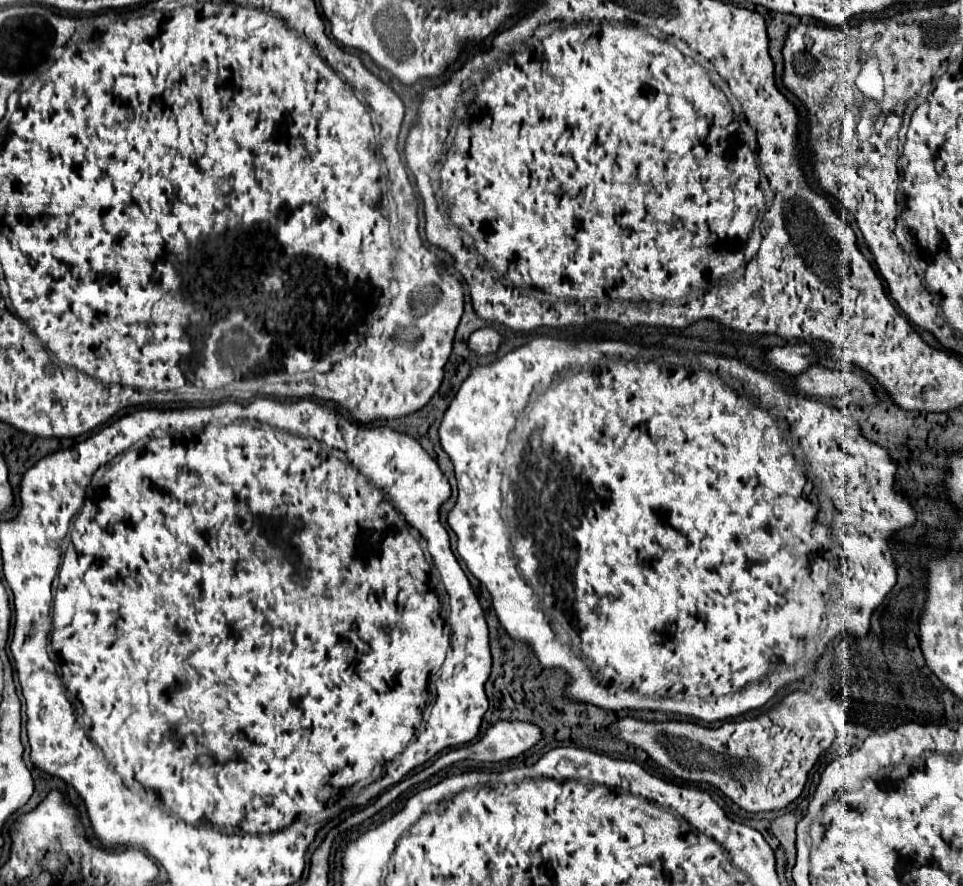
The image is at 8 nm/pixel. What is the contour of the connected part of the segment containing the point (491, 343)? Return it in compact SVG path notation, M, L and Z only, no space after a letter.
M485 326L477 332L473 332L467 340L467 346L473 354L477 356L485 356L485 354L493 354L497 352L499 348L499 342L501 342L501 336L497 334L497 330L493 326Z

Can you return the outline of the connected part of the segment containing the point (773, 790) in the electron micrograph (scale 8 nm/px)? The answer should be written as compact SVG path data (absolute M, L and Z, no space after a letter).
M795 690L789 692L777 706L767 710L751 720L726 720L719 727L702 726L695 722L645 722L635 718L623 718L613 722L607 730L613 736L619 736L627 744L633 744L649 754L659 766L665 766L675 776L691 782L707 782L719 788L727 798L731 798L739 808L747 812L771 812L781 810L801 796L807 774L817 762L819 754L825 752L835 740L835 730L829 726L829 718L819 700L815 700L809 692Z

